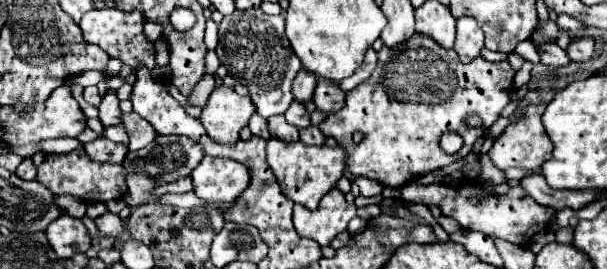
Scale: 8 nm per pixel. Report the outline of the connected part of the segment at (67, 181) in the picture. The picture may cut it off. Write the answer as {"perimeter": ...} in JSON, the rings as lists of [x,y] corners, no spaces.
{"perimeter":[[[72,151],[66,155],[46,155],[44,163],[38,167],[38,177],[42,185],[46,185],[54,195],[72,195],[82,201],[110,201],[120,199],[126,193],[124,169],[122,165],[112,163],[94,163],[88,159],[84,151]]]}

